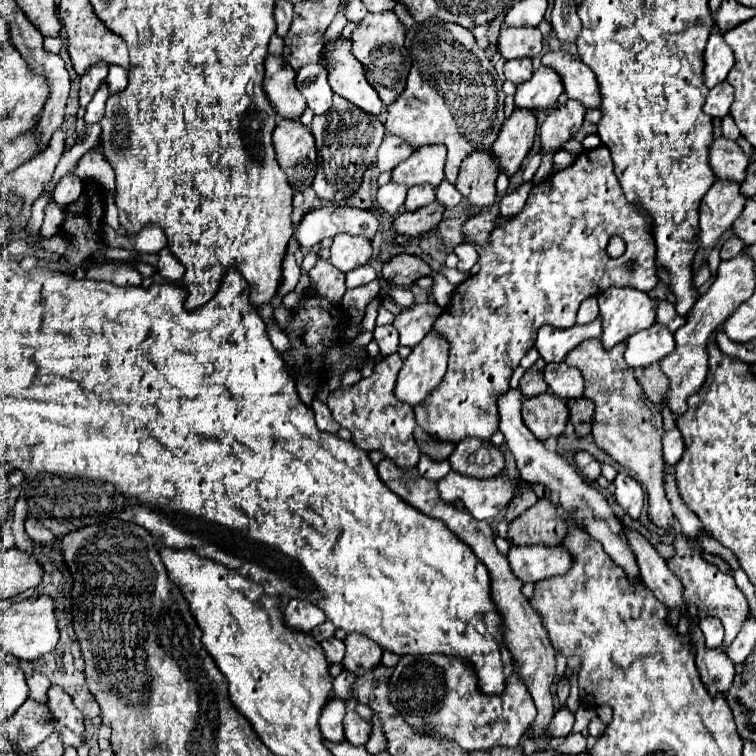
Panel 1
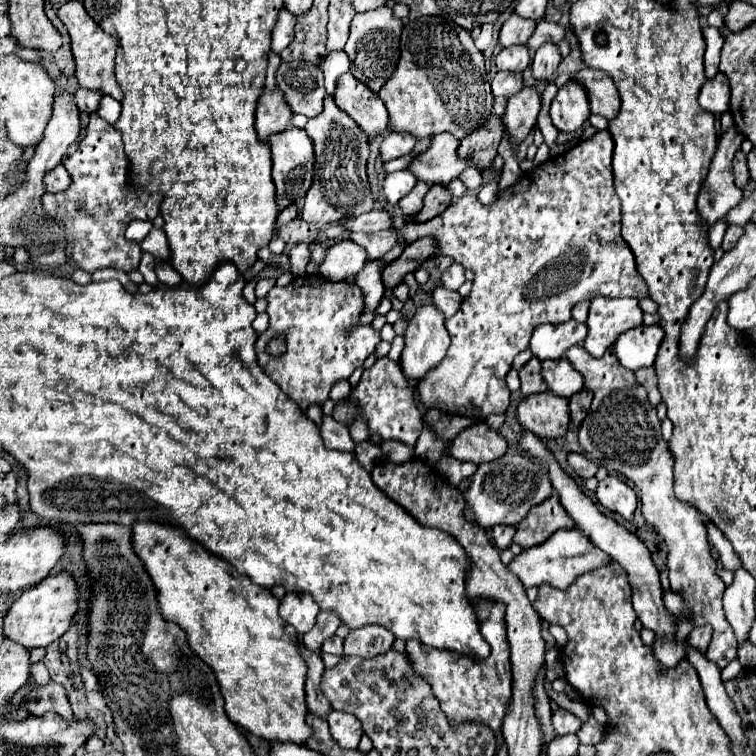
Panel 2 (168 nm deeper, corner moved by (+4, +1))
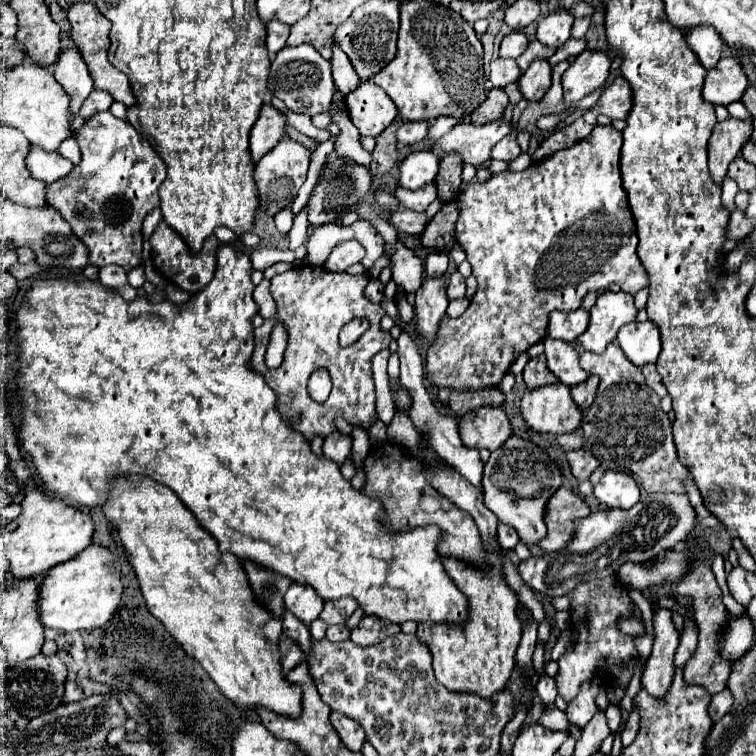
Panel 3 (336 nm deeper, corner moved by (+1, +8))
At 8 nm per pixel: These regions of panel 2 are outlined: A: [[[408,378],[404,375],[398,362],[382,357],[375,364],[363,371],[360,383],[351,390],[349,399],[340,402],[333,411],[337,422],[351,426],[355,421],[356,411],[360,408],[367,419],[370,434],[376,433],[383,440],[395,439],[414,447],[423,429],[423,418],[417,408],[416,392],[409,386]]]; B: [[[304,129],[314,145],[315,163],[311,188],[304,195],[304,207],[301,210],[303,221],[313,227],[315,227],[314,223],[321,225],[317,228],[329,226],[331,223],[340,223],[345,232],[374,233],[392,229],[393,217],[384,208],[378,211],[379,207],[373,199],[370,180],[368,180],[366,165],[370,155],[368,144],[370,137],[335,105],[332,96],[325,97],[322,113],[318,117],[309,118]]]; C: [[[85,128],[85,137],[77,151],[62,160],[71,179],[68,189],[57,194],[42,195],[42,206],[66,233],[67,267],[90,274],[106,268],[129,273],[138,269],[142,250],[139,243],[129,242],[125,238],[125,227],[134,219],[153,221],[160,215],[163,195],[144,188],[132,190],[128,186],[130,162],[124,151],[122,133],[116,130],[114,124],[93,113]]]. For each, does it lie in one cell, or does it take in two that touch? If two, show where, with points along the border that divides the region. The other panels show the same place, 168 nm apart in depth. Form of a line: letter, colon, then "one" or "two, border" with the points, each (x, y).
A: one
B: two, border (376, 206), (371, 210), (339, 222)
C: one

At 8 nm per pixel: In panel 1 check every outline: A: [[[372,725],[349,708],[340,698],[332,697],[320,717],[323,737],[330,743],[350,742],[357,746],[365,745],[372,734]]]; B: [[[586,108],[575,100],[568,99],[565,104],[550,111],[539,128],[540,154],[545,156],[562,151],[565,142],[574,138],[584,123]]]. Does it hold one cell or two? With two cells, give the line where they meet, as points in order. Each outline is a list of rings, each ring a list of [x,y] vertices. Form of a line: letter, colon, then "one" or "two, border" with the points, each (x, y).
A: two, border (349, 708), (341, 720), (346, 741)
B: one

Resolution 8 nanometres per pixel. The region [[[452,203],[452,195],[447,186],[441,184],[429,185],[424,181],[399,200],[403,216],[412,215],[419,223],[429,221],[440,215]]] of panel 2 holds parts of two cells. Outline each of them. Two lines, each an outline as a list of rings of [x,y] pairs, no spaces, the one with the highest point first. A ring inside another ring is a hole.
[[[424,181],[417,183],[417,186],[407,193],[405,197],[399,200],[398,206],[400,207],[403,216],[412,215],[419,213],[423,208],[425,194],[429,192],[430,185]]]
[[[430,185],[429,192],[425,194],[423,208],[414,215],[414,220],[419,223],[429,221],[445,211],[450,203],[452,203],[452,195],[447,186]]]

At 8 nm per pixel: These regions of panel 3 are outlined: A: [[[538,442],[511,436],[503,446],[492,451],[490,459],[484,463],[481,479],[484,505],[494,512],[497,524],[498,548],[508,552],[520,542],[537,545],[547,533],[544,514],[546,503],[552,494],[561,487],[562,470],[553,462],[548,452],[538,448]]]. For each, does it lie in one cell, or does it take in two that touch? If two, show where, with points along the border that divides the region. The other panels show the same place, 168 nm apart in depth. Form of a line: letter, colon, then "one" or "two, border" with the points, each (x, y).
A: two, border (499, 523), (510, 526), (519, 537), (519, 540)

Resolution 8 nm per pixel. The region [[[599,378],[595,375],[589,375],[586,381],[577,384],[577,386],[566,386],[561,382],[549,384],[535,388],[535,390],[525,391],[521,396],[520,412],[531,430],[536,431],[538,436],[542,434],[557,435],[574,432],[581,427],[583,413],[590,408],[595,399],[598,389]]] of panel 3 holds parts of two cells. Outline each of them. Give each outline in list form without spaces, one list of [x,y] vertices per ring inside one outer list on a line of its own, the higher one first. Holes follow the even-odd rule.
[[[589,375],[586,381],[571,387],[572,400],[576,402],[581,411],[585,412],[588,410],[594,402],[598,384],[598,376]]]
[[[556,382],[548,386],[525,391],[521,396],[521,416],[538,436],[574,432],[581,427],[583,411],[571,397],[571,387]]]

